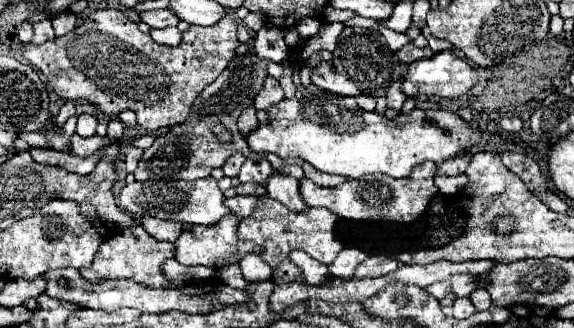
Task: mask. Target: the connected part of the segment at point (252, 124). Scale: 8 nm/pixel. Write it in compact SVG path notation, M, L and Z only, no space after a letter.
M252 106L246 108L246 110L240 114L240 118L238 118L238 128L240 128L242 134L254 132L254 128L258 128L258 118L256 118L256 112L254 112Z

